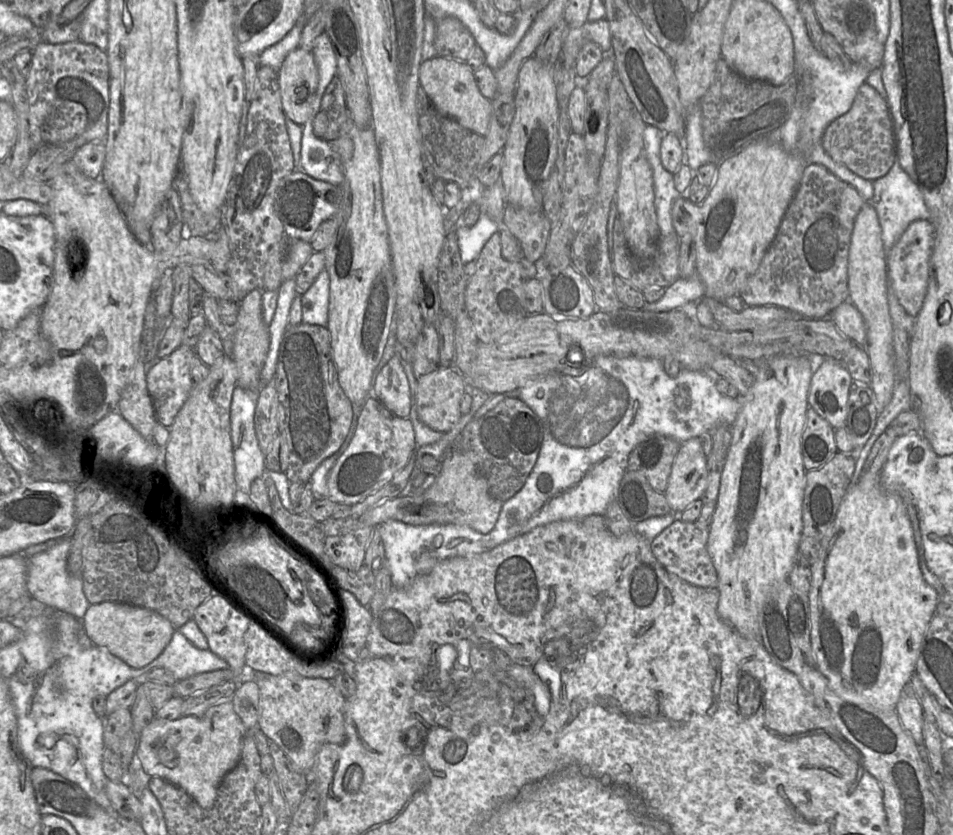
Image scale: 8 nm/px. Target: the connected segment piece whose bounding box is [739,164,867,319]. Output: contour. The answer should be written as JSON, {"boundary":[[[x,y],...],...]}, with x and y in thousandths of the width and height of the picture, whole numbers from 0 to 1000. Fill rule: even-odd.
{"boundary":[[[846,196],[838,223],[829,242],[810,292],[794,325],[780,341],[775,354],[782,366],[821,368],[845,381],[867,381],[885,362],[891,360],[890,308],[896,265],[909,243],[900,229],[860,196]]]}

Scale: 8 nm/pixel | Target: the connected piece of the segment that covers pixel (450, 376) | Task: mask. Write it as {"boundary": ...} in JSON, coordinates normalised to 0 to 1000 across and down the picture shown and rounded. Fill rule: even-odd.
{"boundary":[[[460,438],[452,447],[438,455],[434,480],[439,501],[454,515],[468,519],[474,514],[485,498],[483,484],[490,468],[490,459],[475,438]]]}

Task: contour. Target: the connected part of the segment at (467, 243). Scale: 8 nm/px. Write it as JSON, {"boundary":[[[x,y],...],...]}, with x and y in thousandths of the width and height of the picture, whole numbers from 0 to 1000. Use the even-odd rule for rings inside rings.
{"boundary":[[[505,254],[502,265],[494,272],[477,273],[486,316],[498,313],[512,286],[523,278],[523,268],[510,255]]]}

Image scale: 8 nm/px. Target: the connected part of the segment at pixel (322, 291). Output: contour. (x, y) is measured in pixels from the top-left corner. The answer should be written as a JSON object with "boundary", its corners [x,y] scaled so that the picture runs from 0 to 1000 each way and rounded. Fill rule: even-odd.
{"boundary":[[[342,322],[338,323],[325,345],[316,353],[317,386],[344,392],[346,359],[346,333]]]}

